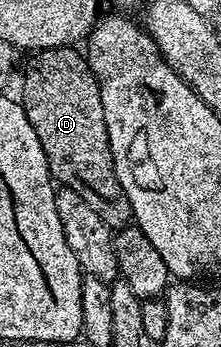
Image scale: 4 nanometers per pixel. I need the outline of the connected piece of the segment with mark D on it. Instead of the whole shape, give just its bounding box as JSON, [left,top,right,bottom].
[20,46,133,229]

